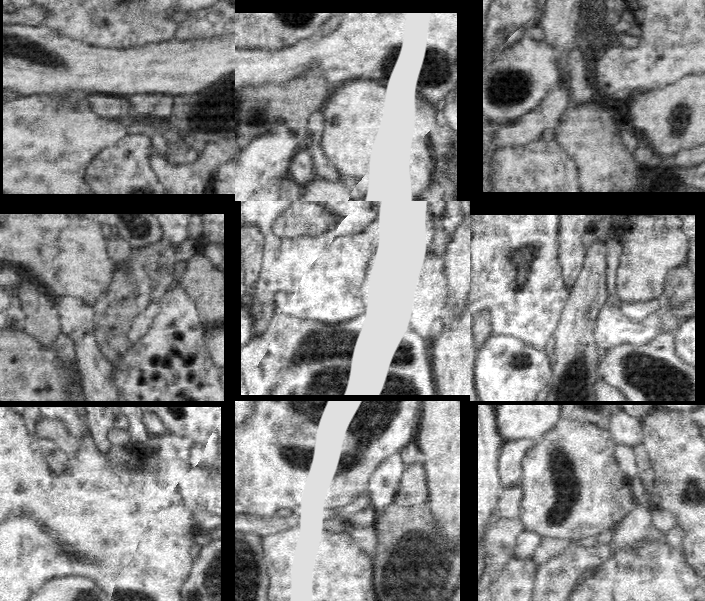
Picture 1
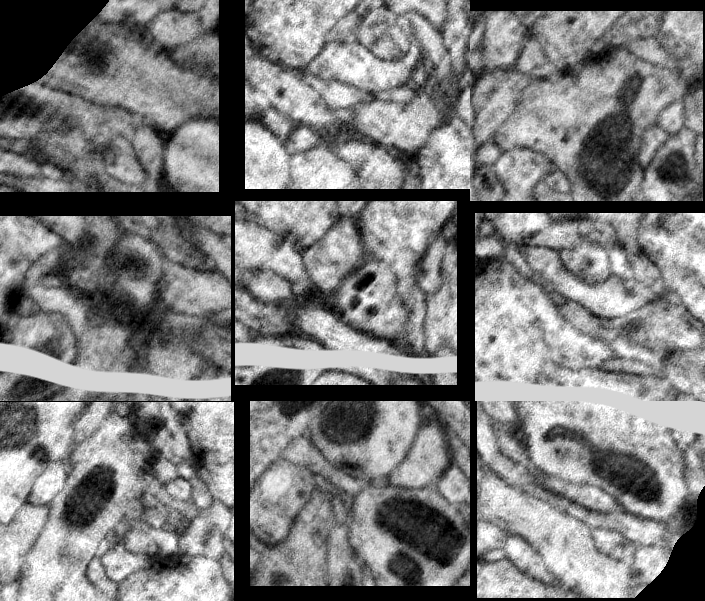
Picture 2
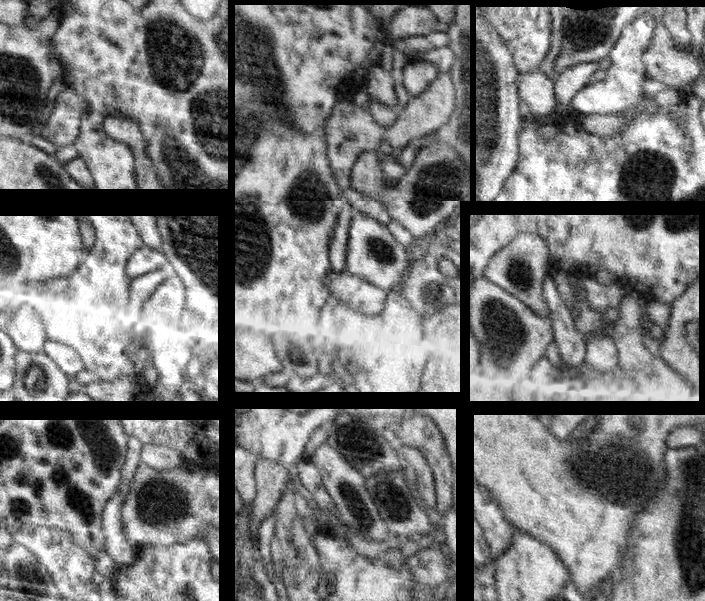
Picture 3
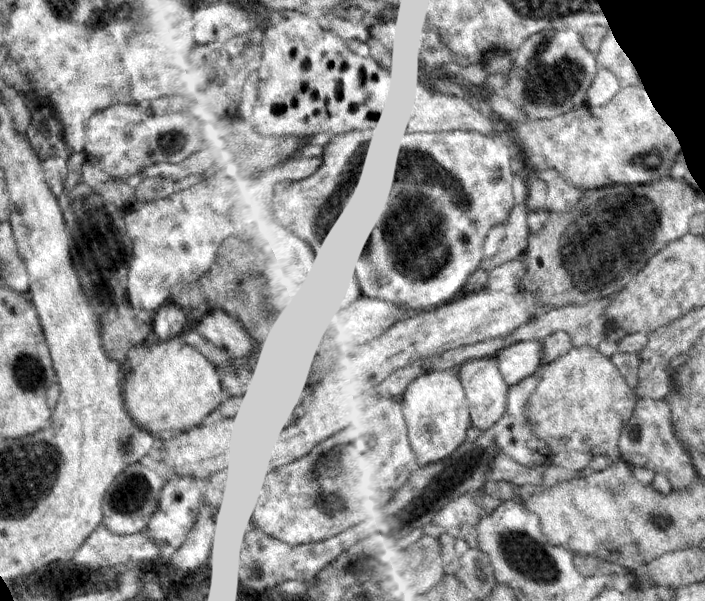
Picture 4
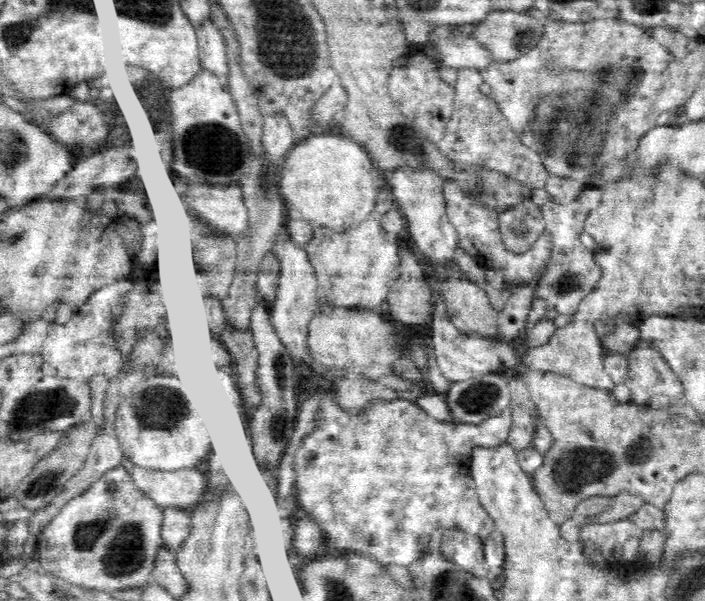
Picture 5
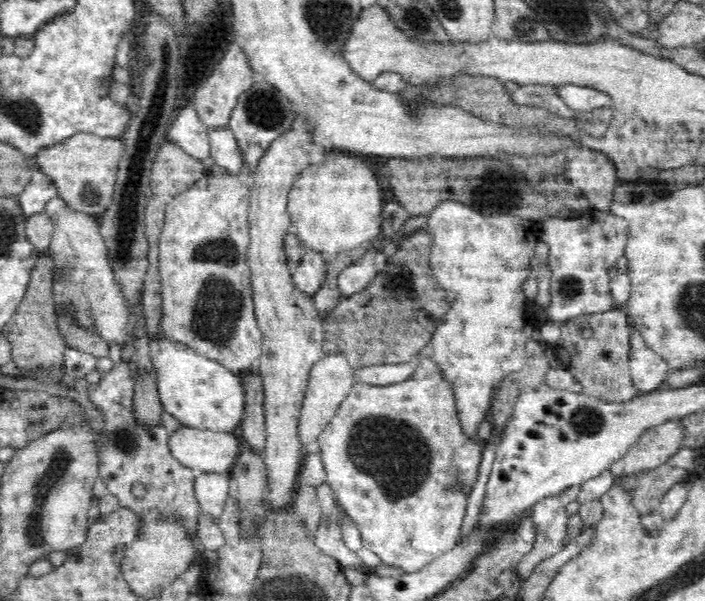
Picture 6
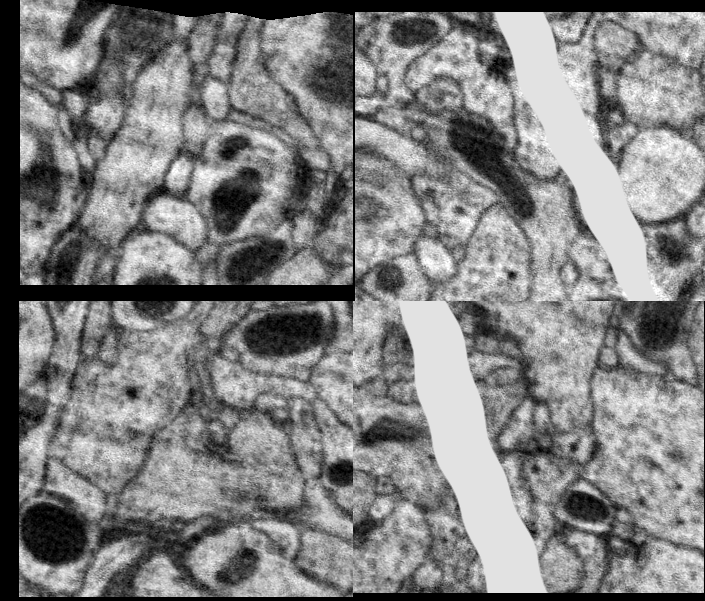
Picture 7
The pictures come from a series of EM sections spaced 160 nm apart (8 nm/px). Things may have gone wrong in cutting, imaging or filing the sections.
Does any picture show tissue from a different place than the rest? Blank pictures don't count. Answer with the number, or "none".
3

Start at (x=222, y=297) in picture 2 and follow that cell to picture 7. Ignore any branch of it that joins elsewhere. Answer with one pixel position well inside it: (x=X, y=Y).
(x=59, y=480)

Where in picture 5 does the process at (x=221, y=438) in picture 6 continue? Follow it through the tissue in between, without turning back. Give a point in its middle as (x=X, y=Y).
(x=182, y=490)

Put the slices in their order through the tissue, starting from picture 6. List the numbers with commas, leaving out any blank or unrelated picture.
6, 4, 1, 7, 5, 2

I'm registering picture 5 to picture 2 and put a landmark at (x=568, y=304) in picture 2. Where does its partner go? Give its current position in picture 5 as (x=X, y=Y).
(x=443, y=513)

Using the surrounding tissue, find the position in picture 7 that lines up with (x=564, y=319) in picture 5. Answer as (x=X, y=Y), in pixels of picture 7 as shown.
(x=413, y=579)

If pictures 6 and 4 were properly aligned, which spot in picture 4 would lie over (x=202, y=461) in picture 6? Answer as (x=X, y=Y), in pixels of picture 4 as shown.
(x=495, y=393)

